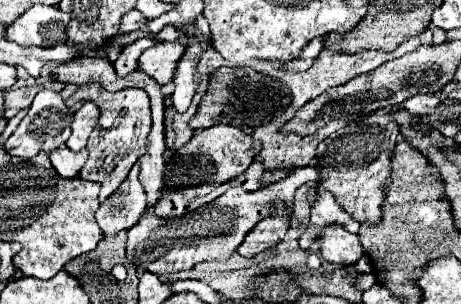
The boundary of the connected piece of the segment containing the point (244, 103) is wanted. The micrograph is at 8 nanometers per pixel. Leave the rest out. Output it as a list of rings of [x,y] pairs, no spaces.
[[[220,68],[210,82],[210,90],[204,96],[196,116],[192,118],[190,128],[204,130],[216,124],[234,124],[244,132],[252,134],[256,126],[270,122],[290,104],[292,104],[292,94],[286,84],[270,80],[264,74],[256,72],[254,68]]]

